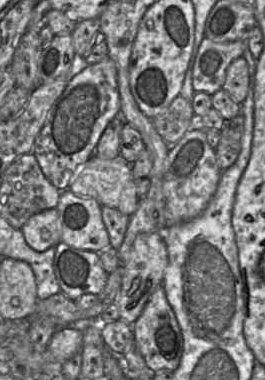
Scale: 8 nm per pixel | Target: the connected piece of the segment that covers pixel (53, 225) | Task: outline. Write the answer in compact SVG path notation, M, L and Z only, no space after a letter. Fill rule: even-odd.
M56 208L32 215L21 230L28 245L37 252L44 252L62 242L62 226Z

